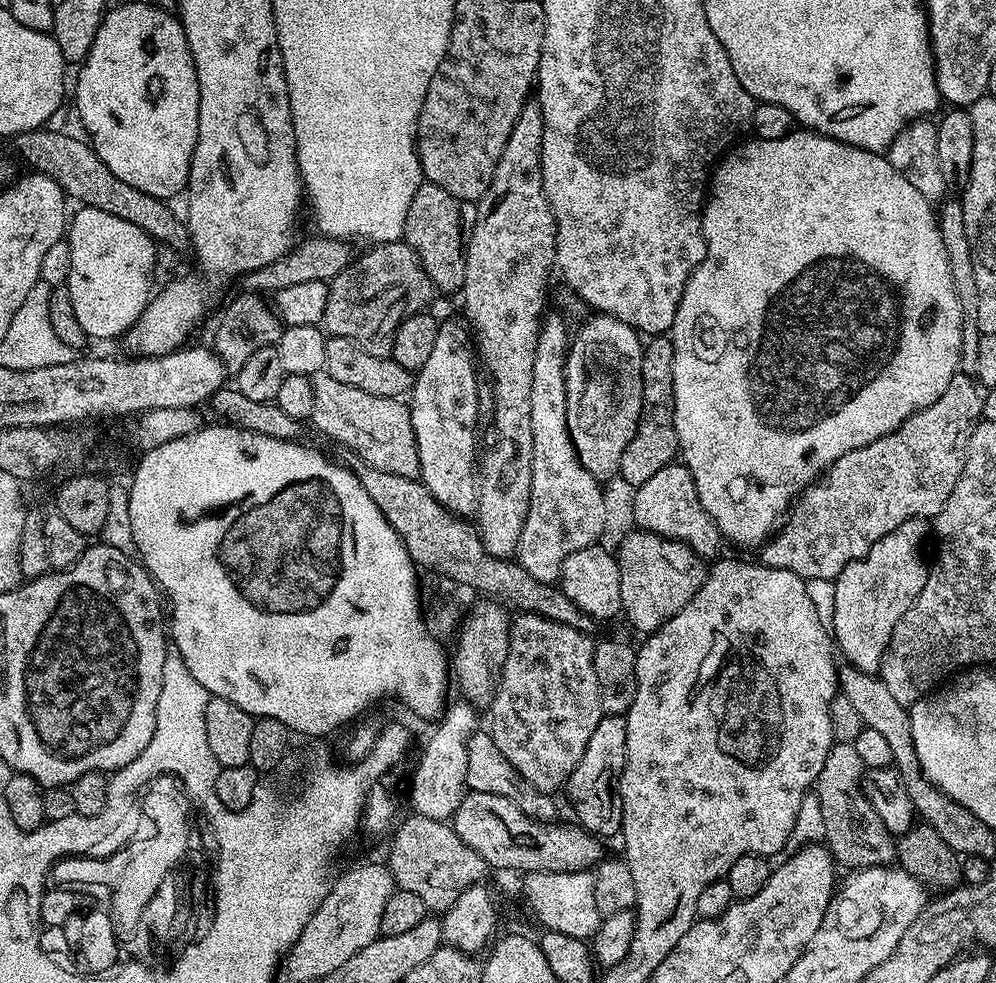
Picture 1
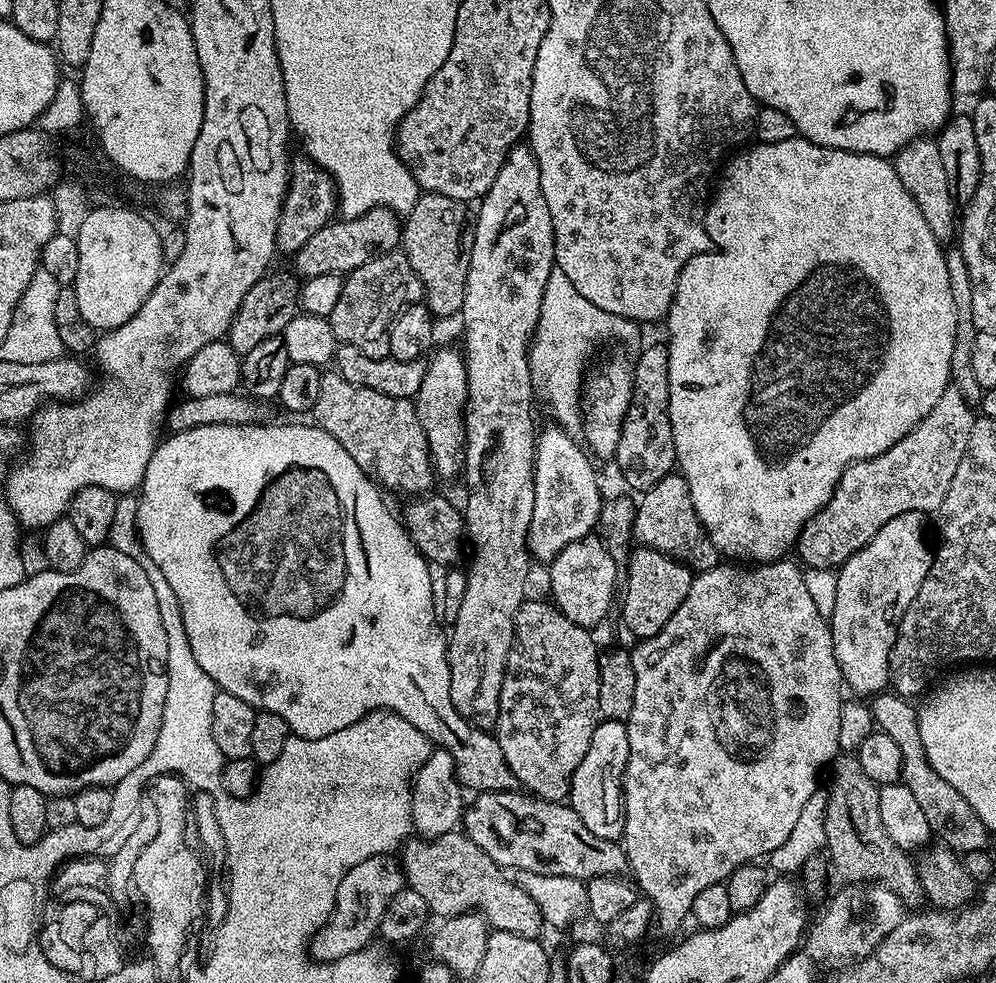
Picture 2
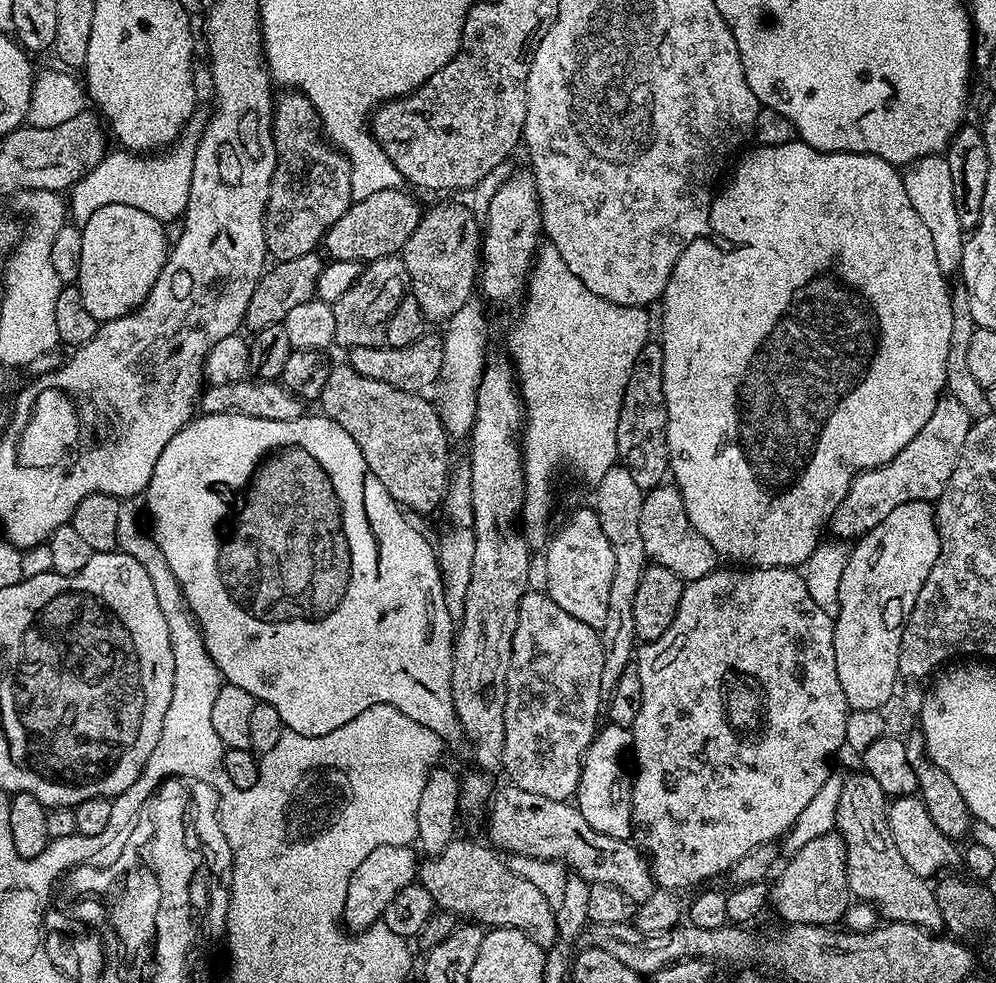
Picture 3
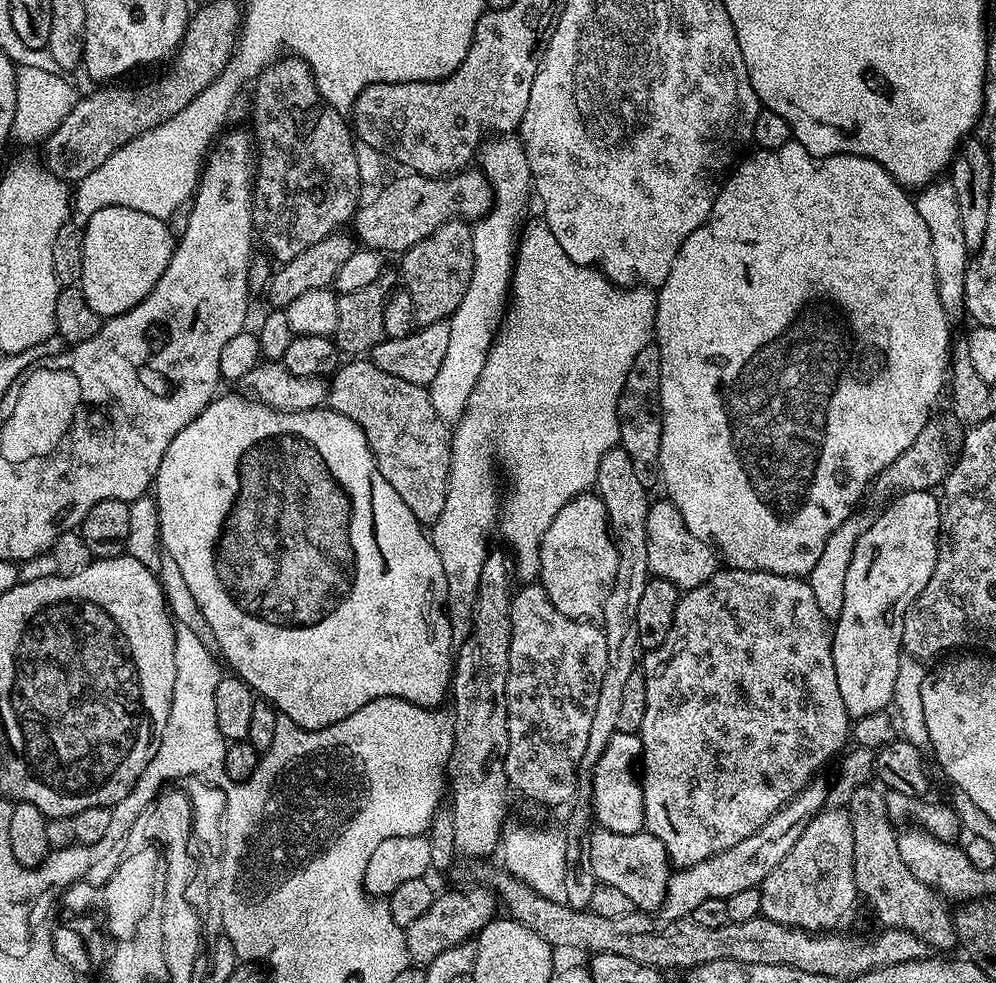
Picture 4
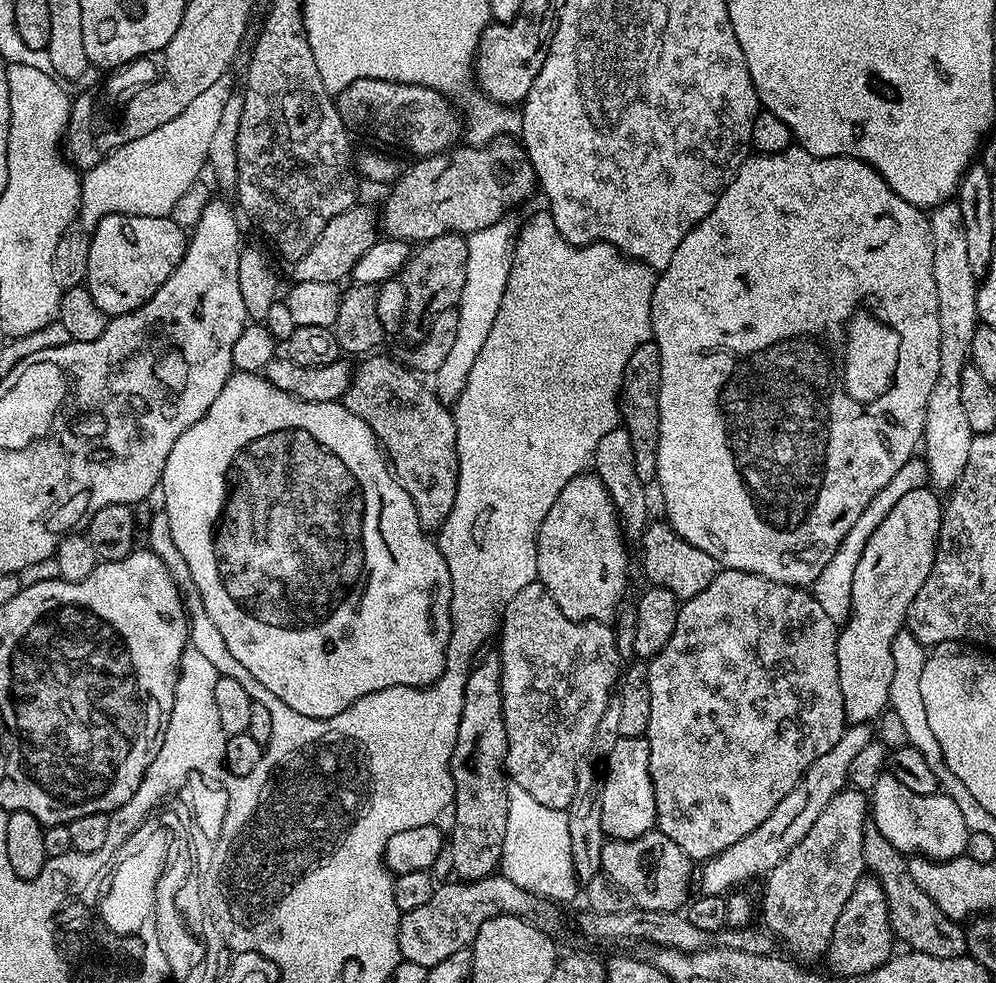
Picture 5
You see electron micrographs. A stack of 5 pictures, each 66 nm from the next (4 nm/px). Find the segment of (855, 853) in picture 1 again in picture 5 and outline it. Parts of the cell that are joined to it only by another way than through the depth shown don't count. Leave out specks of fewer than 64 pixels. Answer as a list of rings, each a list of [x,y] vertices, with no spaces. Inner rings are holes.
[[[874,826],[867,827],[864,831],[863,860],[865,869],[879,881],[887,896],[892,934],[899,943],[901,940],[913,952],[930,954],[943,960],[958,958],[967,953],[965,929],[957,921],[942,914],[942,910],[938,910],[938,906],[930,902],[929,896],[918,890],[914,878],[910,878],[905,853],[891,846]]]

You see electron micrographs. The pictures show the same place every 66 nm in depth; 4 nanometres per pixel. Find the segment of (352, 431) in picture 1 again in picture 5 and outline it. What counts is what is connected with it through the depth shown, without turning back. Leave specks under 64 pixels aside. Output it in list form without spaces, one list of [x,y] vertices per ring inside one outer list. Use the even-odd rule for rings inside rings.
[[[369,355],[355,365],[352,374],[352,384],[344,394],[343,403],[370,430],[374,430],[380,447],[384,449],[392,473],[396,480],[410,494],[410,502],[414,502],[414,510],[418,514],[418,522],[425,533],[432,534],[440,529],[450,518],[450,510],[454,510],[454,494],[458,492],[458,450],[456,449],[456,423],[452,417],[449,405],[436,396],[431,387],[423,384],[421,377],[413,369],[398,364],[388,356]]]

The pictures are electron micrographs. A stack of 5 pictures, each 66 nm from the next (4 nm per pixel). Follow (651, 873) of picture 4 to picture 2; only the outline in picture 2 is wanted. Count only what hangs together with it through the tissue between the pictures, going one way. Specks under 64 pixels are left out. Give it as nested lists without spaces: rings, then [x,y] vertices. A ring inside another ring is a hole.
[[[520,790],[473,795],[463,810],[462,831],[472,839],[474,846],[486,850],[501,869],[517,868],[520,874],[560,875],[587,882],[599,876],[620,876],[629,871],[623,847],[615,840],[590,834],[582,818],[578,818],[567,803],[541,800]]]

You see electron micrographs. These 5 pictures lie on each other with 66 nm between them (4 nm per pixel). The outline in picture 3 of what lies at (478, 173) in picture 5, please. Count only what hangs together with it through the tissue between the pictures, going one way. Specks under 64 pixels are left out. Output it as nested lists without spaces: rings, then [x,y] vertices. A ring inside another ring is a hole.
[[[403,187],[379,190],[361,200],[353,199],[342,218],[330,226],[322,241],[322,248],[332,260],[367,262],[383,256],[403,253],[410,234],[418,226],[422,207]],[[325,248],[325,249],[324,249]],[[328,252],[329,253],[328,253]]]

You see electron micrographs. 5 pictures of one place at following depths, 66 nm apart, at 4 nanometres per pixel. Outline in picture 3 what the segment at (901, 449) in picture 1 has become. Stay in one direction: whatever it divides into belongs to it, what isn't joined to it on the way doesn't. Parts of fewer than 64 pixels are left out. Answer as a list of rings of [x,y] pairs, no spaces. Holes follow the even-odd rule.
[[[944,394],[934,406],[934,414],[926,421],[926,426],[890,458],[877,468],[866,468],[854,479],[846,498],[838,506],[838,510],[830,521],[833,537],[848,542],[869,532],[890,510],[902,506],[902,502],[918,502],[926,500],[935,502],[946,490],[950,482],[950,474],[954,474],[954,466],[960,457],[962,446],[966,442],[966,434],[972,429],[974,417],[966,414],[965,408],[954,397]]]

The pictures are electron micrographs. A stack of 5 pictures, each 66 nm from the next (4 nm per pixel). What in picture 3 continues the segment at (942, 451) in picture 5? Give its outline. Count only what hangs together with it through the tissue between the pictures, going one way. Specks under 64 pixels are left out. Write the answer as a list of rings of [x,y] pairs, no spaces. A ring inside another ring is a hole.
[[[940,154],[918,158],[903,169],[902,175],[906,194],[910,198],[910,206],[914,206],[926,230],[930,230],[930,238],[934,241],[934,255],[938,257],[938,266],[946,274],[959,273],[966,230],[962,222],[958,222],[958,210],[954,206],[954,181],[950,175],[950,162]]]

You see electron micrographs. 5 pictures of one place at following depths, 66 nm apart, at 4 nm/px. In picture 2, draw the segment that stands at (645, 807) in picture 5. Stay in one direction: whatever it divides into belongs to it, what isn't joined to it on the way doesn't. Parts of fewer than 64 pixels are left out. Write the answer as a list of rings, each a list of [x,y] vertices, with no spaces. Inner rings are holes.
[[[601,719],[590,738],[590,746],[586,750],[582,762],[578,762],[578,770],[574,770],[570,774],[570,787],[566,793],[567,799],[570,801],[570,807],[576,811],[578,818],[582,818],[586,830],[590,830],[590,834],[598,834],[598,838],[619,841],[623,837],[624,789],[622,781],[629,754],[630,738],[628,737],[627,723],[623,720]]]

